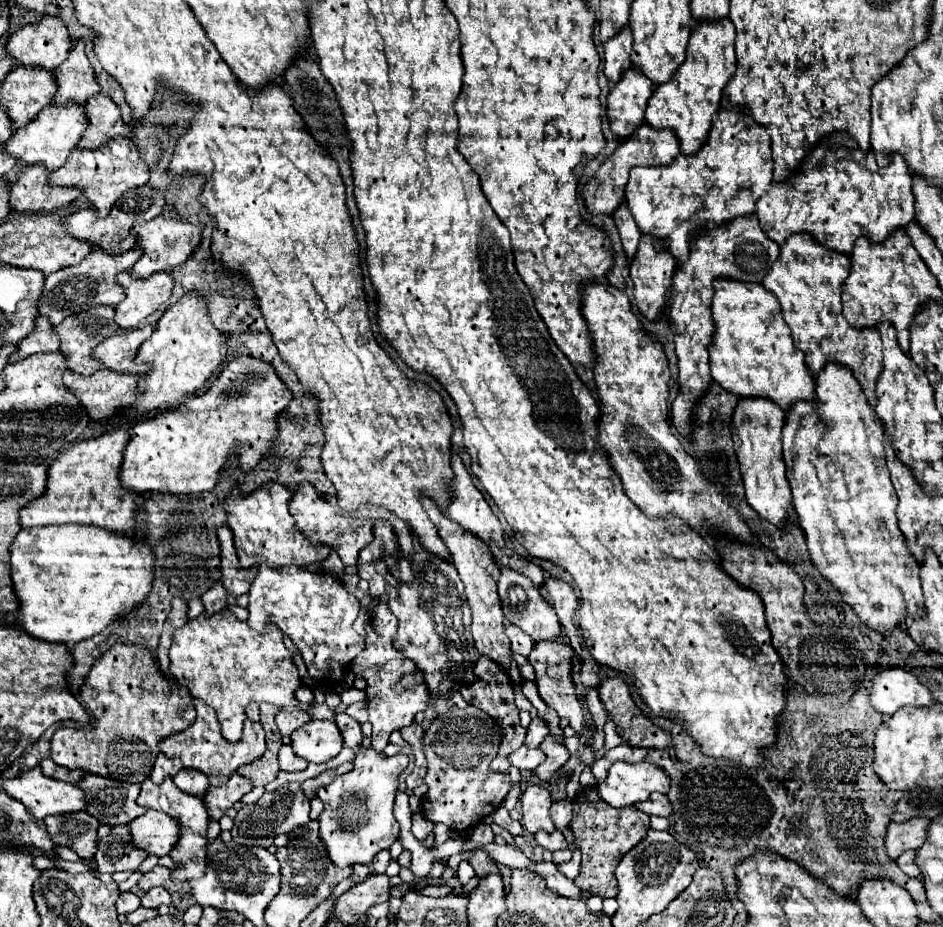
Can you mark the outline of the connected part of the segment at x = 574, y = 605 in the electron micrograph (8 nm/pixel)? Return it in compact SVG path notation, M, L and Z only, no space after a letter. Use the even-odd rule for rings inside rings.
M548 577L538 589L552 603L552 607L556 609L564 633L572 641L574 635L576 635L574 613L578 609L578 597L576 597L574 589L564 579L558 579L558 577Z

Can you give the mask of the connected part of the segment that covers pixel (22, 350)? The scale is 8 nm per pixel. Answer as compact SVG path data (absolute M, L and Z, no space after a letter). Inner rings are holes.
M36 317L36 329L30 333L30 337L26 337L18 343L18 349L10 357L10 363L26 359L34 353L54 353L54 351L58 351L58 347L60 347L60 341L58 341L58 335L54 333L50 321L46 317Z

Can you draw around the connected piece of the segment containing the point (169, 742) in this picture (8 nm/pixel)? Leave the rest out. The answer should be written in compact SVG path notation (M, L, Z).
M194 699L194 709L196 711L196 720L188 729L182 733L174 733L160 741L160 751L166 753L168 757L180 757L184 767L188 769L198 769L208 775L210 785L218 787L228 781L232 773L224 773L224 769L232 771L238 769L240 765L246 765L254 759L258 759L266 750L265 731L259 722L254 722L249 718L244 721L244 739L230 743L222 737L219 721L214 710L200 699Z

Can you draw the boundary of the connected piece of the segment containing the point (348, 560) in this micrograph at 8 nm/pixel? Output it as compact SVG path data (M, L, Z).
M302 483L298 489L294 489L290 499L290 513L294 521L298 523L298 529L306 533L310 539L314 539L318 545L326 543L334 551L338 551L344 565L356 565L358 553L362 547L366 547L372 541L372 521L370 519L350 519L348 515L340 515L312 485Z

